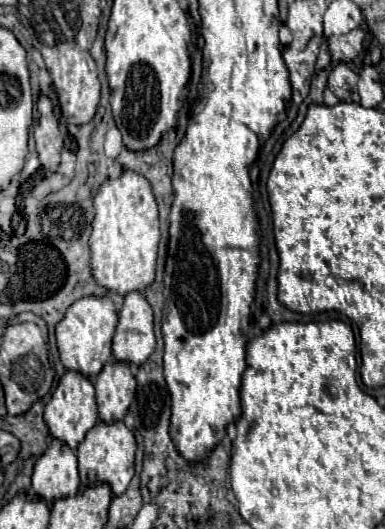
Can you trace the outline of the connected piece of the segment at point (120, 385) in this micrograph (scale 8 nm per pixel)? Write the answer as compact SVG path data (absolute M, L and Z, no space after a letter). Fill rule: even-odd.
M111 361L95 377L95 393L99 405L99 419L113 423L123 419L135 395L135 375L129 363Z

